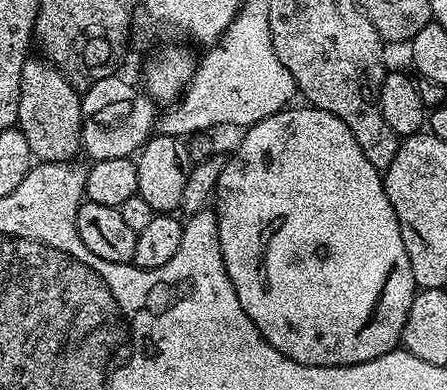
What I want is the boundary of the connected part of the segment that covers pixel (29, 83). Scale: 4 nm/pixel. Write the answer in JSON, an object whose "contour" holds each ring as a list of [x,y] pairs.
{"contour":[[[27,57],[21,69],[17,129],[24,133],[31,155],[41,162],[68,162],[81,151],[82,101],[77,87],[41,57]]]}

